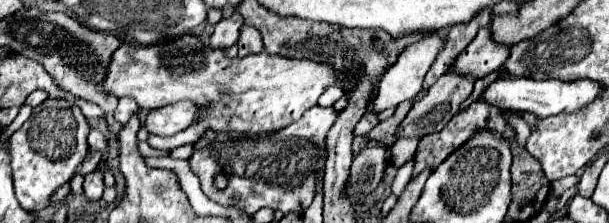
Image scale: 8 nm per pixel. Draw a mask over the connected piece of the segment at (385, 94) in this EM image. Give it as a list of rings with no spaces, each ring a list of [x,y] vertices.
[[[432,34],[428,40],[420,40],[420,44],[406,48],[398,64],[382,76],[372,112],[378,114],[386,108],[396,108],[400,102],[414,98],[420,92],[422,80],[436,60],[440,48],[444,48],[442,34]]]

